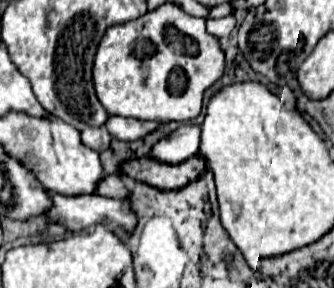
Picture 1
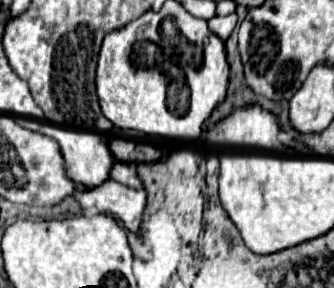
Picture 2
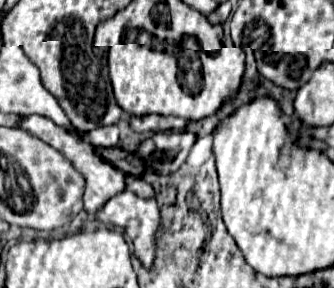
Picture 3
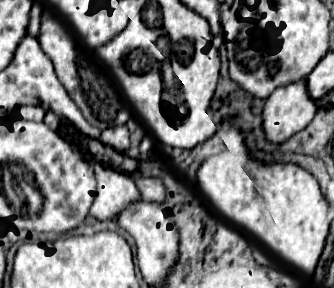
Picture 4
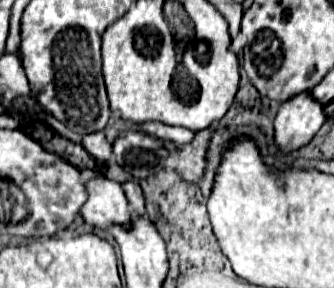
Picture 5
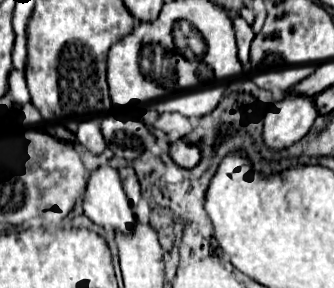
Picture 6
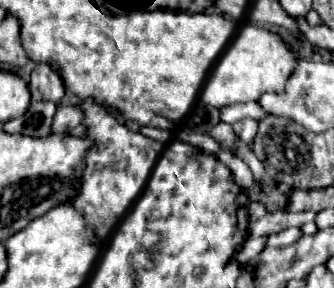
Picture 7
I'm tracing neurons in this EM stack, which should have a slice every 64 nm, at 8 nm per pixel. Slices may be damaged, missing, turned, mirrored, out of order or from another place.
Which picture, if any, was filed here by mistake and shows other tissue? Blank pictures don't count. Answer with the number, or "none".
7

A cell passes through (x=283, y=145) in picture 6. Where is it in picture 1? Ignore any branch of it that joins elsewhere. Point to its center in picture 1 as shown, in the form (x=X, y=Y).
(x=320, y=75)

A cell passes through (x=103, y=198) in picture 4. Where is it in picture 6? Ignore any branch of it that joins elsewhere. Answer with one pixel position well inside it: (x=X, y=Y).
(x=106, y=200)

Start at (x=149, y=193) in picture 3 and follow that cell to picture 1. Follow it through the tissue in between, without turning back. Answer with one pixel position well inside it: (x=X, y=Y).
(x=112, y=186)

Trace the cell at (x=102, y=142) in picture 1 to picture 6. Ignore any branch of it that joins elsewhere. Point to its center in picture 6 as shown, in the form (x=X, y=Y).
(x=89, y=134)

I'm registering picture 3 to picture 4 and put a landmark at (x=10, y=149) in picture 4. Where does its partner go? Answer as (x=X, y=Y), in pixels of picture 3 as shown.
(x=0, y=152)

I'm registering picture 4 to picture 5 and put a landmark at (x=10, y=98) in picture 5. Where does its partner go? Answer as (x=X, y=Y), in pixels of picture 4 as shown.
(x=35, y=90)

